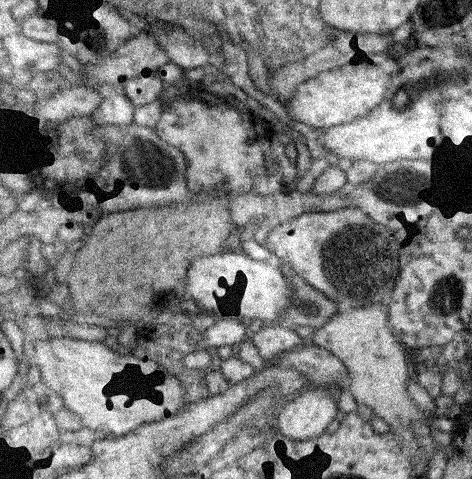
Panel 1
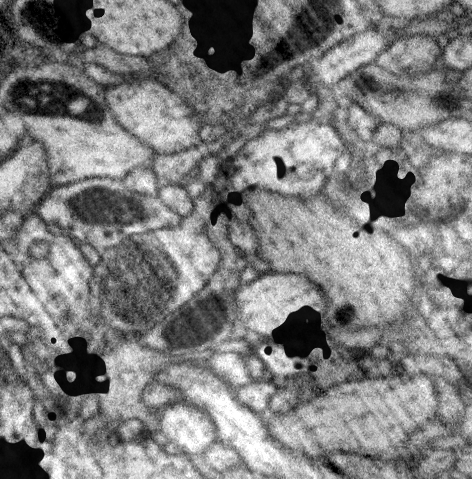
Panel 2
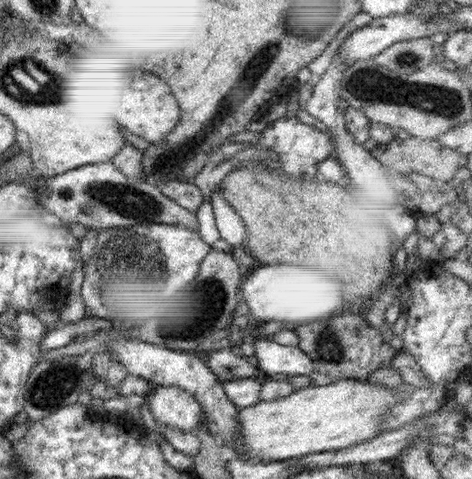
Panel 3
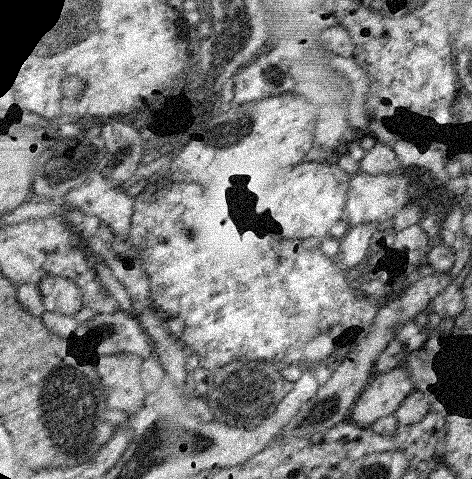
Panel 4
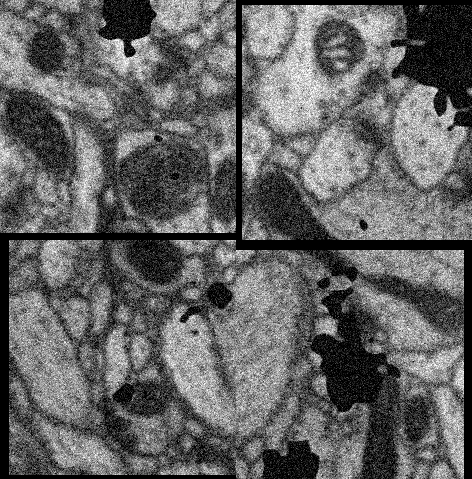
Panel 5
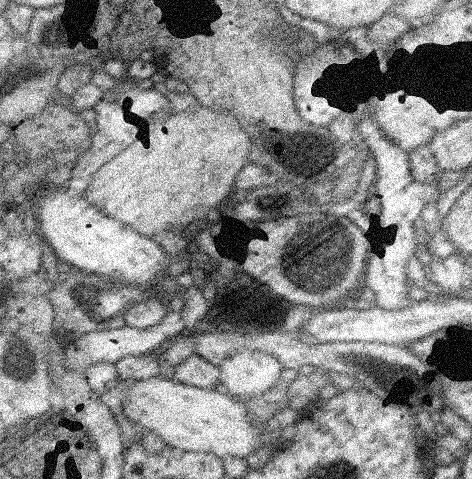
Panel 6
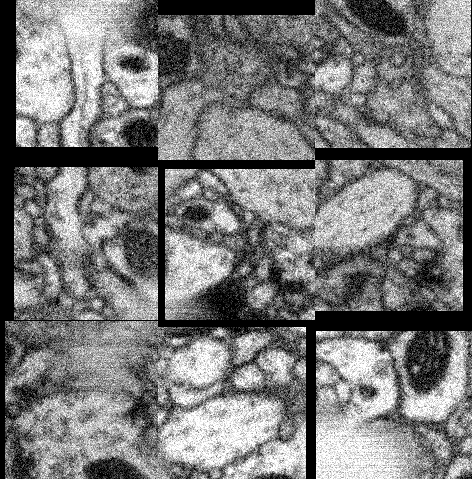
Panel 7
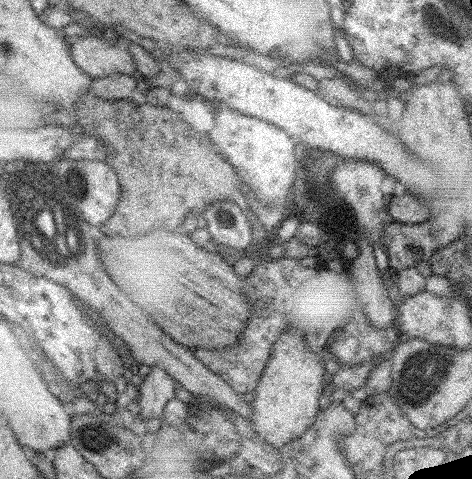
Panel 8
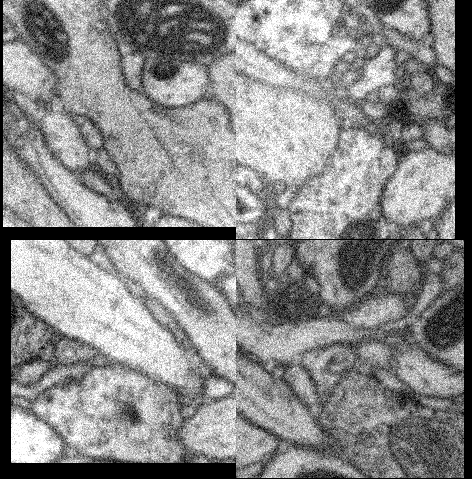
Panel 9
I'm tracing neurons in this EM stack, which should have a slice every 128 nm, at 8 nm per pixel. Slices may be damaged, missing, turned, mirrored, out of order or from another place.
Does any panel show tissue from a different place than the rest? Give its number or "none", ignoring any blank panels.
4

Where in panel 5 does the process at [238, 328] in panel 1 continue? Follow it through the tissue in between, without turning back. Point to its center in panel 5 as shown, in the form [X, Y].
[118, 369]

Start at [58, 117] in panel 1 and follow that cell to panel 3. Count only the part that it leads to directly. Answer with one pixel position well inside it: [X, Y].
[466, 139]

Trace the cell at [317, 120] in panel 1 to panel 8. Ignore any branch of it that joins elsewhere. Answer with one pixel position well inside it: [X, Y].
[93, 188]

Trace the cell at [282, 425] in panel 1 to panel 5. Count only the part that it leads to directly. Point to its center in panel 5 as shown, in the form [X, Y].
[58, 255]

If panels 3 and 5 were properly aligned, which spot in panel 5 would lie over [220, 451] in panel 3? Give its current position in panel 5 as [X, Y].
[14, 306]

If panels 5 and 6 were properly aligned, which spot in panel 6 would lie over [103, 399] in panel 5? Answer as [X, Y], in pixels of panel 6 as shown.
[109, 355]

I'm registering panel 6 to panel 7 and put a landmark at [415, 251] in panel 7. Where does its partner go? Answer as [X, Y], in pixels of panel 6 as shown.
[24, 263]

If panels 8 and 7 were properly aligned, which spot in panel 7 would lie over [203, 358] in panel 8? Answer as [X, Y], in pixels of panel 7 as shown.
[329, 125]

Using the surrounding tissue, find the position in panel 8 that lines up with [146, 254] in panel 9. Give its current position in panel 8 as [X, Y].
[248, 94]

